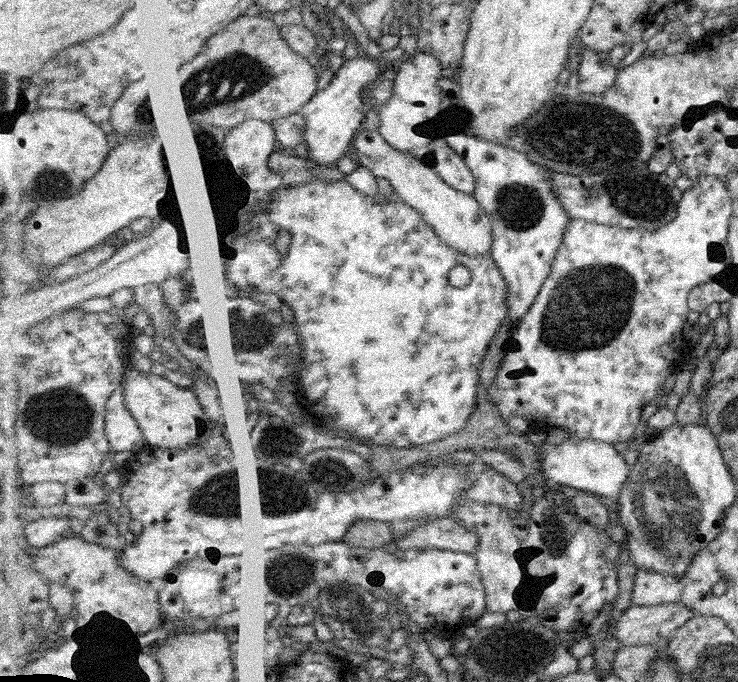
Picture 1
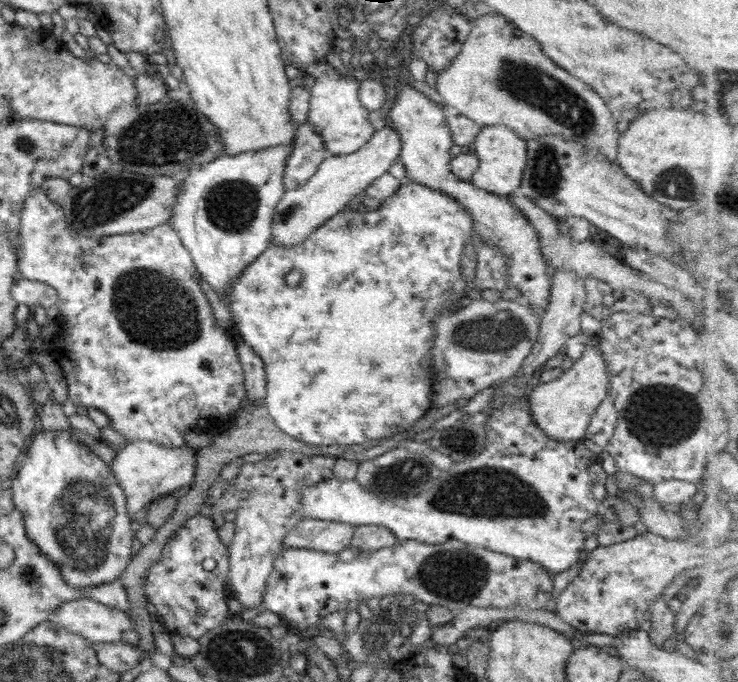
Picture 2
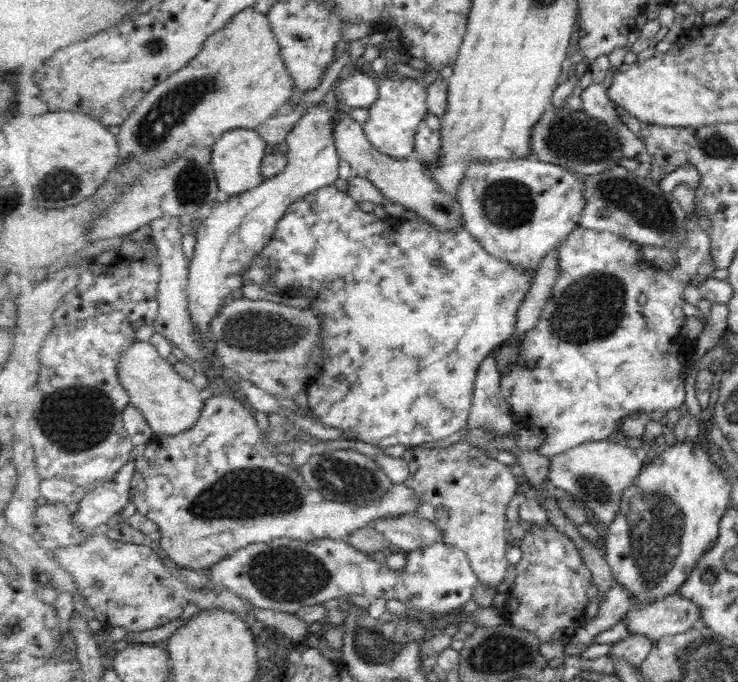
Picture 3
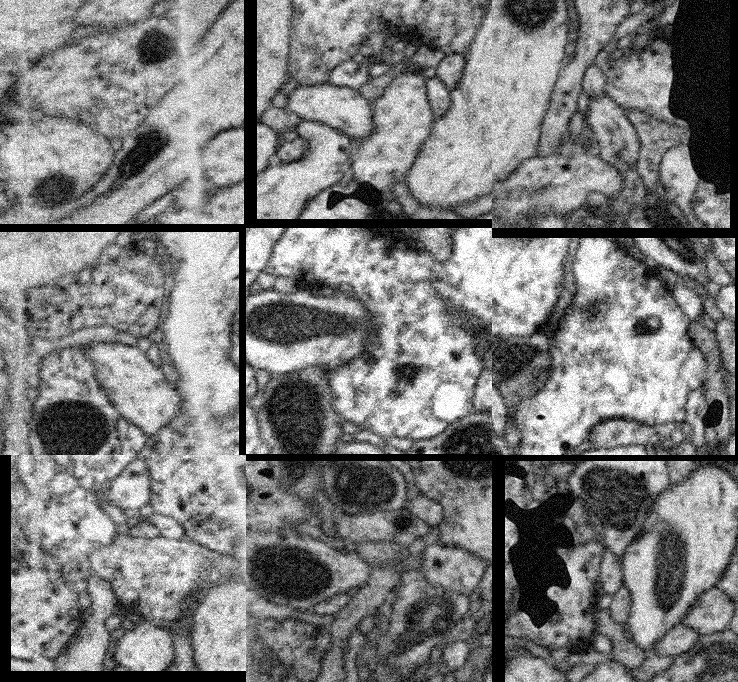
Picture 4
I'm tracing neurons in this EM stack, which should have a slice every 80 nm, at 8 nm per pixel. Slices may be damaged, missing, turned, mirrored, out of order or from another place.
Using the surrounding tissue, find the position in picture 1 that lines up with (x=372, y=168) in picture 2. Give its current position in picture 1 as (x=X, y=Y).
(x=379, y=166)

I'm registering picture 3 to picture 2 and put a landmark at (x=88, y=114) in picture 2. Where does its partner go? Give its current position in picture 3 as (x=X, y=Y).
(x=649, y=114)

